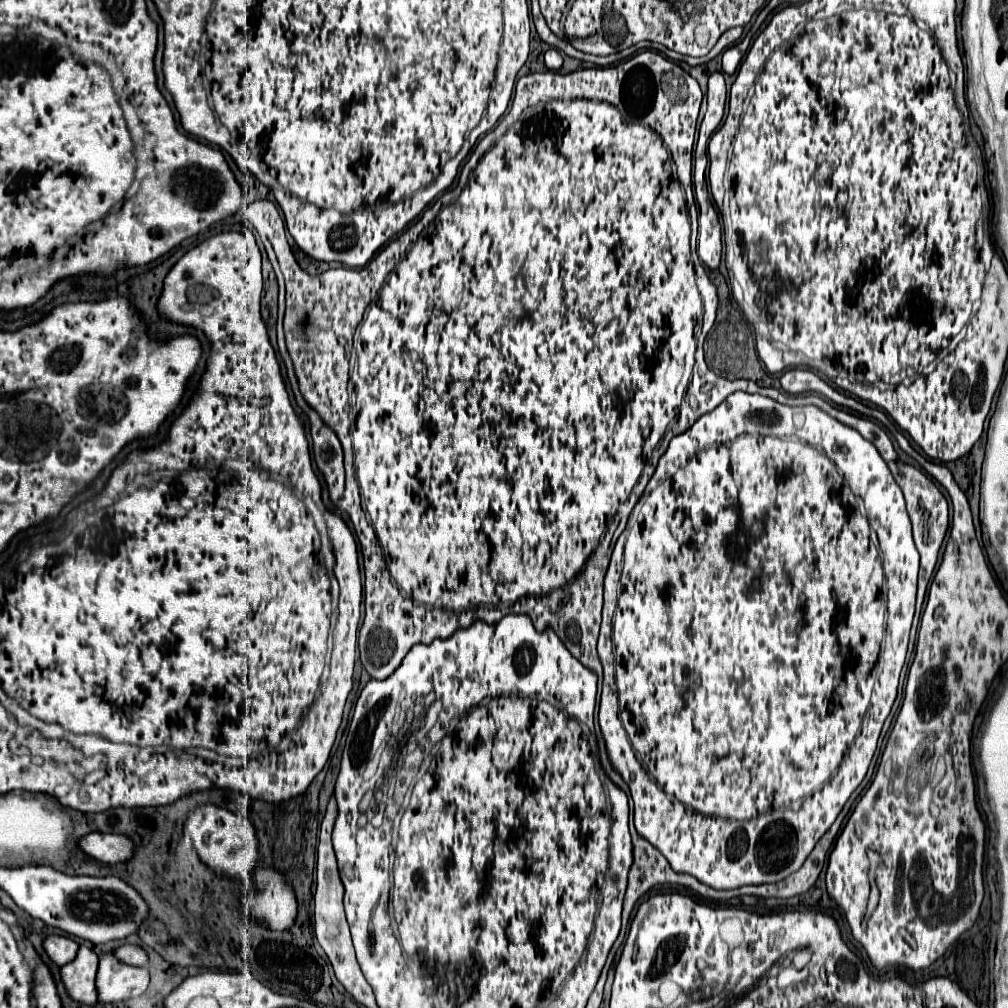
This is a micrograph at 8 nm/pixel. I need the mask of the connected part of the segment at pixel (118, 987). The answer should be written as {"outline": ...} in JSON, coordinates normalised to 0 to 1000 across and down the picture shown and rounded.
{"outline":[[[111,944],[99,948],[99,960],[95,970],[99,994],[119,994],[139,988],[145,984],[147,974],[149,966],[145,960],[117,954]]]}

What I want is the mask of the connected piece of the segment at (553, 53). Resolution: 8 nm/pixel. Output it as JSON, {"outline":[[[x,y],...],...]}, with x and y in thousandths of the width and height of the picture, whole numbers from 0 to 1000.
{"outline":[[[546,48],[546,50],[540,54],[540,60],[542,60],[542,67],[544,67],[544,69],[556,69],[558,63],[560,63],[560,60],[558,60],[558,56],[556,56],[556,52],[554,52],[552,48]]]}

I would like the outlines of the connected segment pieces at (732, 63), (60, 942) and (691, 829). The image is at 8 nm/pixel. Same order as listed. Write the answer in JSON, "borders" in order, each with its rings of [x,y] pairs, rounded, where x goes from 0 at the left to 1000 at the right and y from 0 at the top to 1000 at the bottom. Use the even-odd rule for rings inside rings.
{"borders":[[[[724,46],[720,52],[718,52],[718,58],[716,58],[716,69],[720,73],[728,73],[730,67],[734,65],[738,54],[740,54],[740,46]]],[[[52,927],[44,933],[44,942],[46,942],[46,946],[50,948],[52,954],[56,954],[58,958],[63,958],[63,956],[67,956],[69,952],[75,950],[77,935],[67,931],[67,929]]],[[[728,389],[704,411],[692,415],[685,427],[665,437],[661,450],[655,454],[645,480],[609,542],[599,572],[592,647],[598,661],[595,722],[603,750],[625,780],[631,825],[663,851],[669,865],[685,867],[710,883],[726,883],[740,877],[774,875],[798,857],[810,835],[827,817],[843,788],[857,774],[877,714],[890,691],[907,613],[911,556],[895,486],[869,442],[810,403],[786,405],[754,391]],[[627,685],[631,687],[631,694],[627,694]],[[790,796],[796,798],[788,804]]]]}

